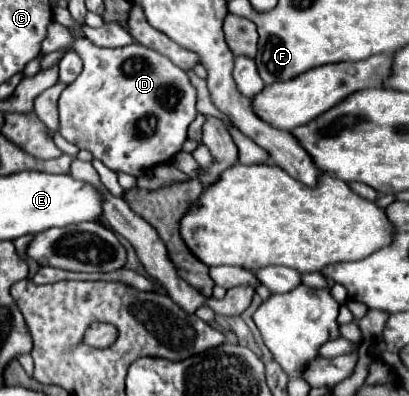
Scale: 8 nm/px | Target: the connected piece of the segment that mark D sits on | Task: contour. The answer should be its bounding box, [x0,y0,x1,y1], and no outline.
[42,22,198,176]

